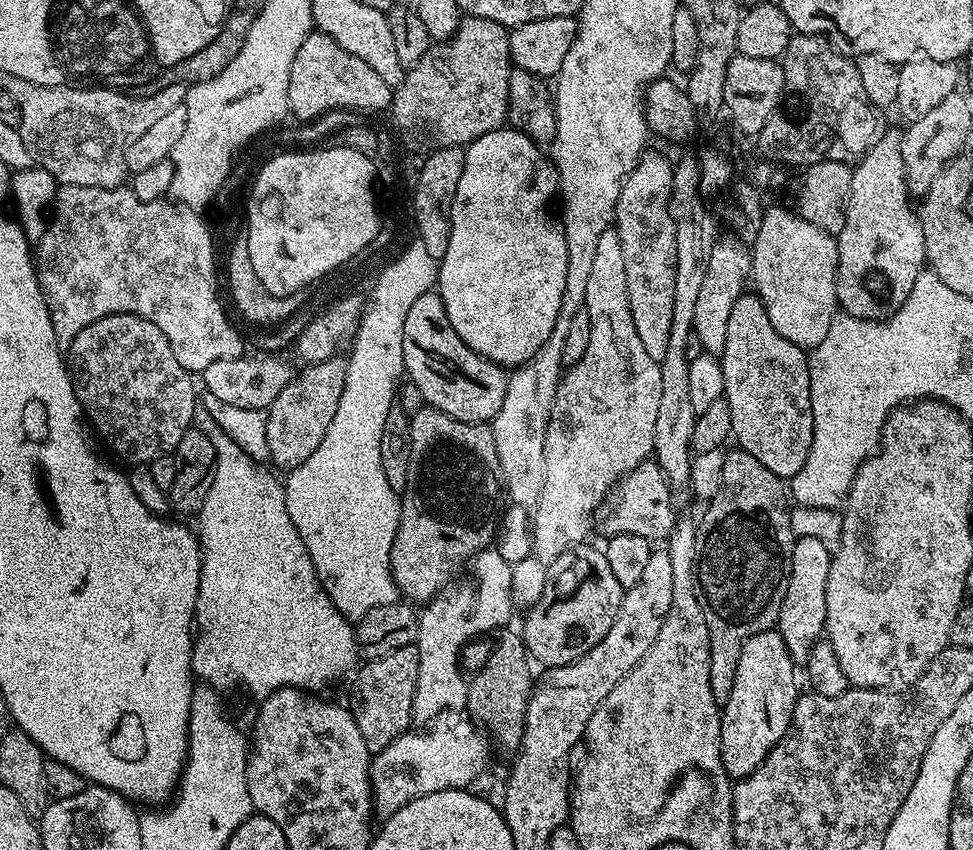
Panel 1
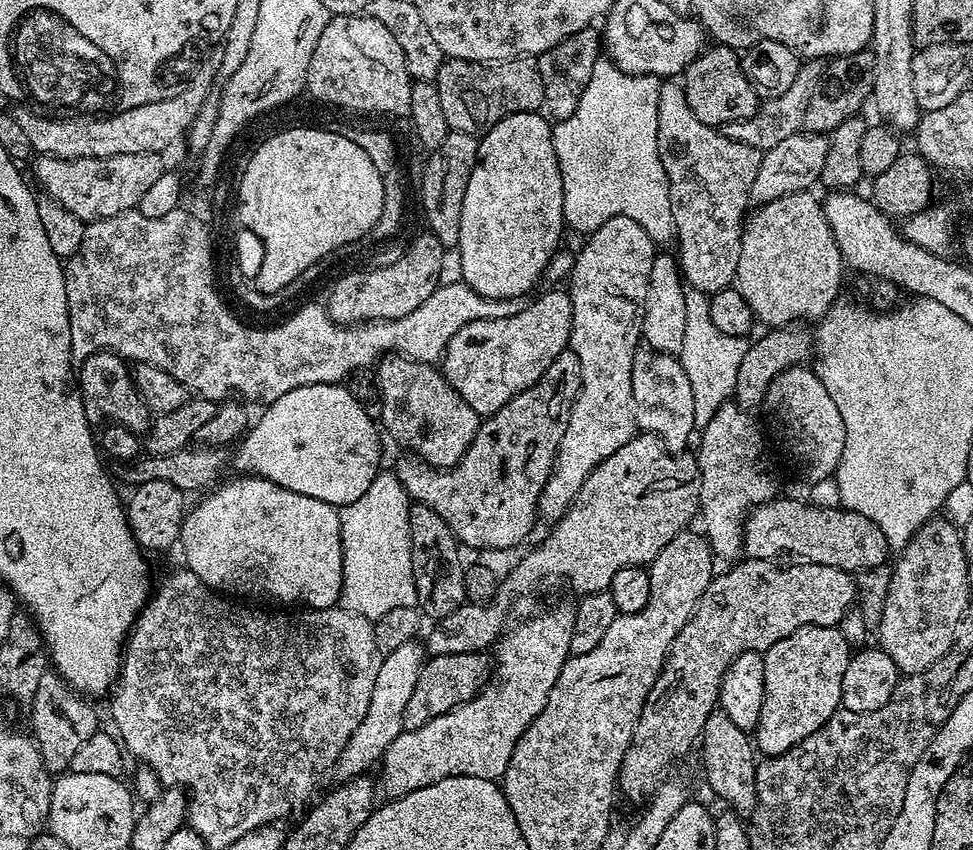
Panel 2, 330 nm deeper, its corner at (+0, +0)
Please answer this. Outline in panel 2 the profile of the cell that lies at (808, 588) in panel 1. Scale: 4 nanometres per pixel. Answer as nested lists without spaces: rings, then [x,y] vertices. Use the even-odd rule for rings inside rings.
[[[802,626],[782,642],[774,642],[762,655],[764,697],[754,744],[764,756],[777,756],[802,742],[802,738],[810,738],[841,707],[842,674],[846,674],[850,645],[839,627]]]

